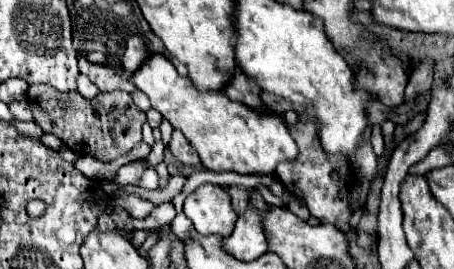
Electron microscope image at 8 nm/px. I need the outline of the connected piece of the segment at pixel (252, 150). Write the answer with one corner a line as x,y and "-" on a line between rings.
153,58
131,82
149,96
151,106
181,130
199,152
207,170
233,170
239,174
275,174
277,164
295,162
299,150
283,118
271,110
253,110
243,102
229,100
223,92
203,92
189,78
177,74
167,58

